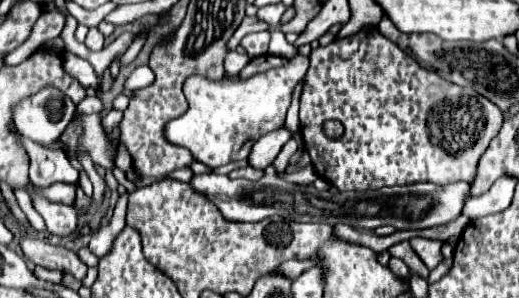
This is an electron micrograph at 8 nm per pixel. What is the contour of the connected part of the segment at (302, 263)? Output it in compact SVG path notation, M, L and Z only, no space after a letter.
M321 256L307 258L307 260L287 260L287 262L283 262L283 264L281 264L279 272L289 274L289 278L291 278L291 280L295 280L301 272L305 272L305 270L307 270L307 268L311 268L311 266L315 266L317 262L321 262Z

